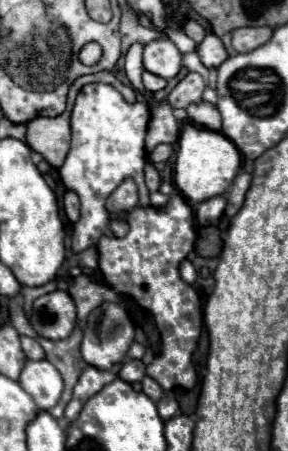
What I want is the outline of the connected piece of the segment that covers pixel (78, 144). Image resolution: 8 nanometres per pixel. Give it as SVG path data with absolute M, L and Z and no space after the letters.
M105 83L85 85L75 101L71 113L71 149L67 153L65 163L59 169L59 175L67 189L75 191L81 199L81 215L75 223L71 251L81 253L87 247L97 245L99 237L109 231L107 227L107 197L121 185L123 179L133 177L139 185L139 205L149 205L149 191L145 187L143 169L147 163L145 151L145 133L151 111L147 103L127 103L121 93Z

